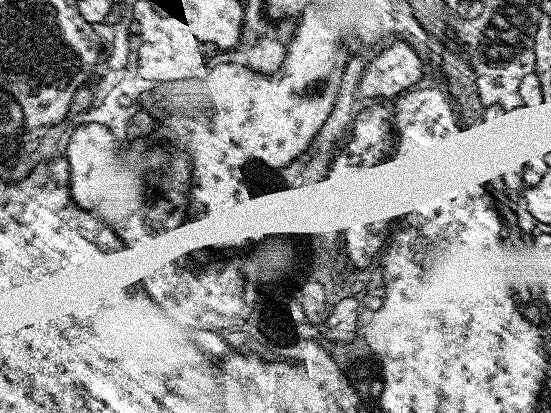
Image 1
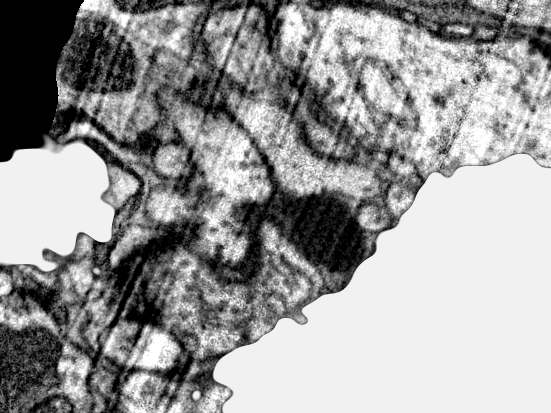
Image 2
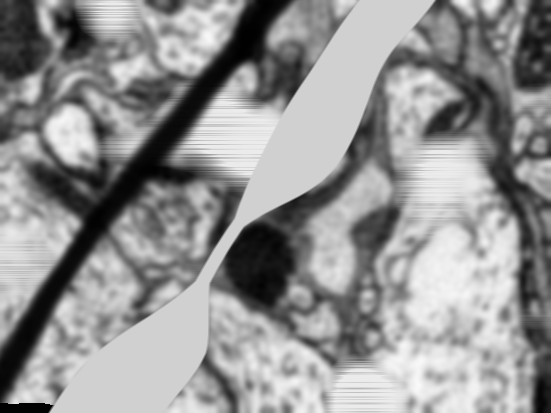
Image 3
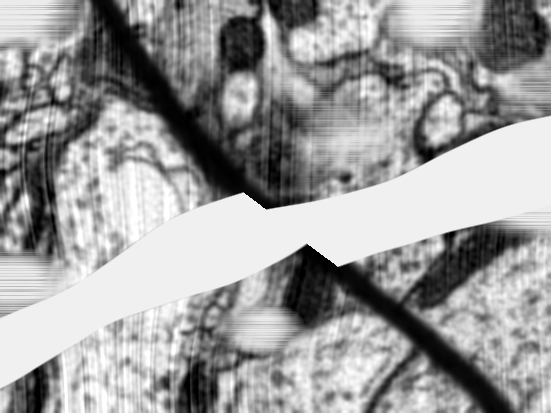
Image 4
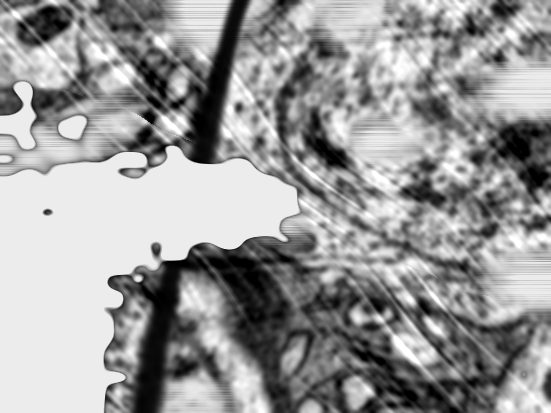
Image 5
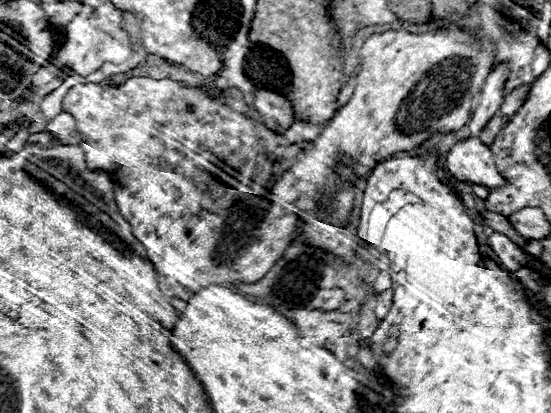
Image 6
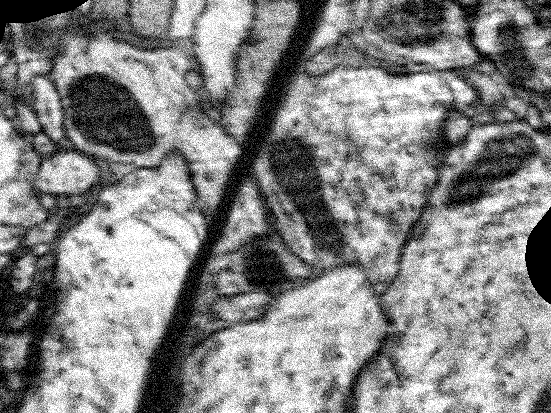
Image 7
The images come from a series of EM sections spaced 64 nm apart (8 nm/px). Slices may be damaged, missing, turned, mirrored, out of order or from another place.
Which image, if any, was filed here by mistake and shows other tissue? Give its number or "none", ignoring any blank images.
5

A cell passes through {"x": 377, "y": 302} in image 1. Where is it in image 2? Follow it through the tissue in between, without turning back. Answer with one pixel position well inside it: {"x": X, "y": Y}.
{"x": 404, "y": 168}

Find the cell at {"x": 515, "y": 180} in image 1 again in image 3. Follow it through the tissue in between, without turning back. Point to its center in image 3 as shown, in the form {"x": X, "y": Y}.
{"x": 524, "y": 126}

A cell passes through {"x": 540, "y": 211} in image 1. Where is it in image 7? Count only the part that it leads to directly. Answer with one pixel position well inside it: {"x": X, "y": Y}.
{"x": 68, "y": 173}

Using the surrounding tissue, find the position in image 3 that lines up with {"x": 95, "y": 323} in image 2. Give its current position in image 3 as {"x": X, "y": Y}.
{"x": 82, "y": 93}

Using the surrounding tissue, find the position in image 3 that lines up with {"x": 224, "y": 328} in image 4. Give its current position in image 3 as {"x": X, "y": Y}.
{"x": 345, "y": 313}

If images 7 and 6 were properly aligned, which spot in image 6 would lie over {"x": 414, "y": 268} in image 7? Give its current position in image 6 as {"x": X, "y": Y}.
{"x": 140, "y": 283}

